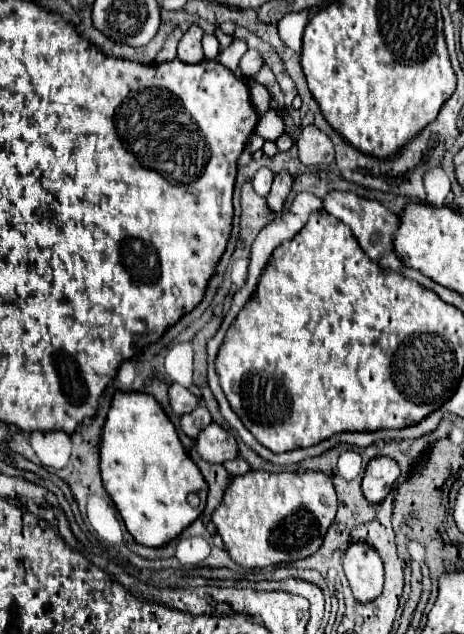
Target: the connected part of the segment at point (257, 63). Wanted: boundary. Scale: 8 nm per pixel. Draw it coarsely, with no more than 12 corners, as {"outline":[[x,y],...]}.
{"outline":[[256,52],[244,54],[240,62],[242,76],[254,76],[262,66]]}

